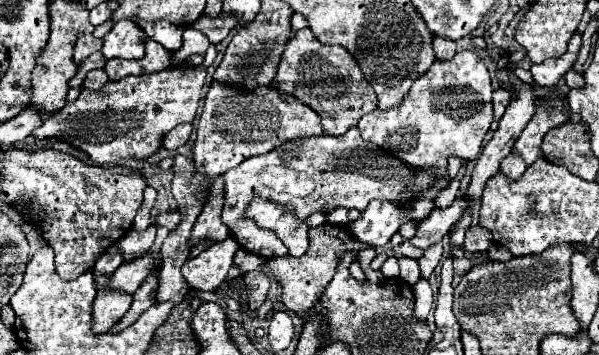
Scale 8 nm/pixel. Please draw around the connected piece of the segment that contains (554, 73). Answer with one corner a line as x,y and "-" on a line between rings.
575,35
569,41
569,51
559,58
546,59
541,65
533,65
531,67
531,75
535,79
535,83
541,83
545,87
555,87
557,81
571,69
571,65
577,59
581,47
581,35

